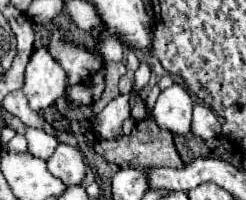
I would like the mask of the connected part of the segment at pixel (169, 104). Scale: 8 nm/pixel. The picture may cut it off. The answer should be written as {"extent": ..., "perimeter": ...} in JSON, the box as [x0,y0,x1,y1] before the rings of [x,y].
{"extent":[152,83,194,135],"perimeter":[[[176,83],[160,93],[152,115],[160,125],[160,129],[166,129],[174,135],[176,133],[186,135],[192,123],[192,107],[194,107],[194,101],[188,95],[188,89]]]}

